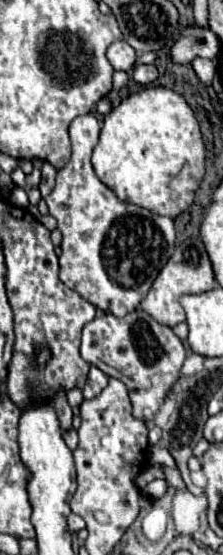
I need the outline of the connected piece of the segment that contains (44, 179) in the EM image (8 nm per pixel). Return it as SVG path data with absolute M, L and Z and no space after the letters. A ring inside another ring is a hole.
M45 162L41 166L41 184L39 184L39 190L41 190L43 198L49 196L49 192L53 190L53 186L55 186L55 174L57 174L57 170L51 164Z

